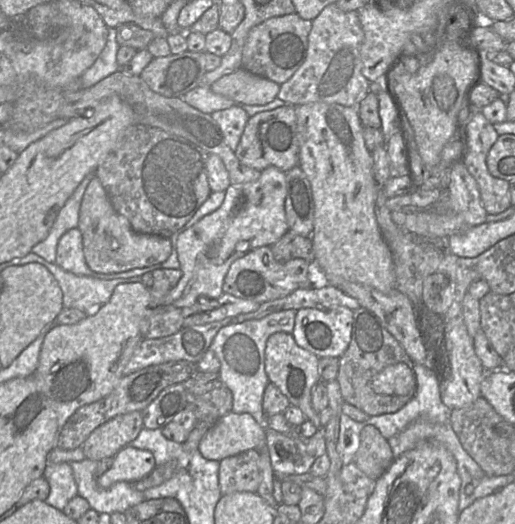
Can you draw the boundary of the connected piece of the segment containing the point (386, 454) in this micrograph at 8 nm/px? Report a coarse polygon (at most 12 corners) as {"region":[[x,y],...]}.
{"region":[[365,426],[353,463],[377,480],[394,459],[388,440]]}

